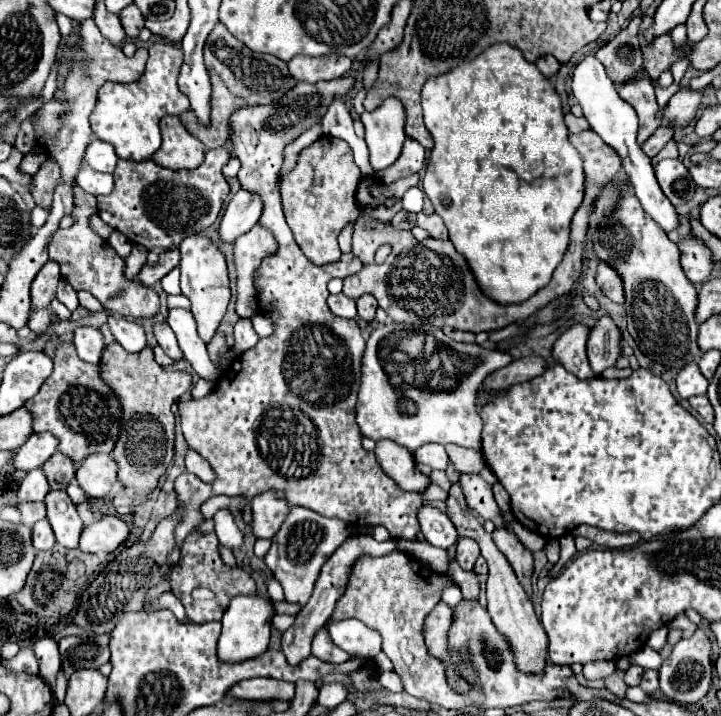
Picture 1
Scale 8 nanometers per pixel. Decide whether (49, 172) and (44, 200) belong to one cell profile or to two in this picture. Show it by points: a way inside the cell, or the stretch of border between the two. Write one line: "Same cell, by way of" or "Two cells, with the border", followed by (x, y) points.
Same cell, by way of (41, 185)

